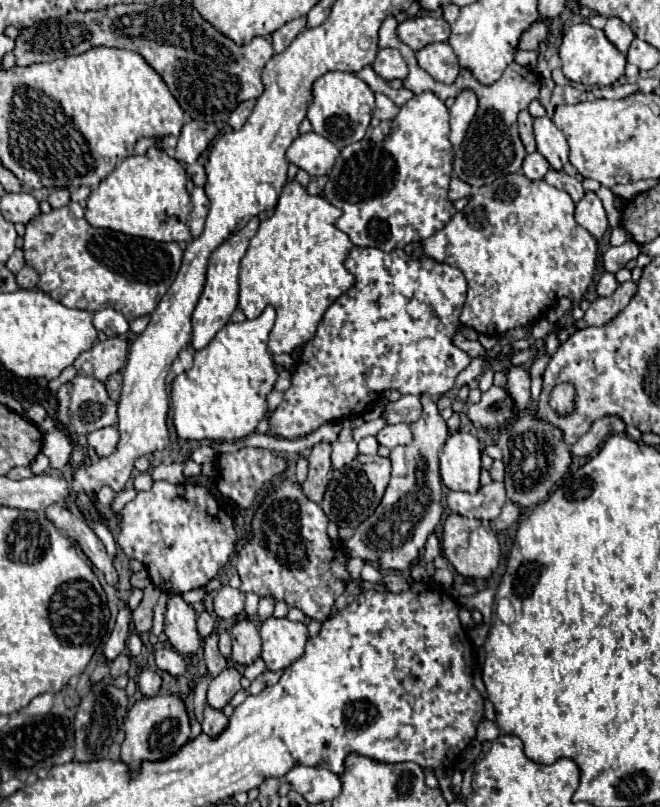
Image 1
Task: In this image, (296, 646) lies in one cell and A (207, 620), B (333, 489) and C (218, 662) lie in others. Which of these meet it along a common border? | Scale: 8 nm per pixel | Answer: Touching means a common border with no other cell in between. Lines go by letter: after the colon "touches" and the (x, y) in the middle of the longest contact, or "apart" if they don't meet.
A: apart
B: apart
C: apart

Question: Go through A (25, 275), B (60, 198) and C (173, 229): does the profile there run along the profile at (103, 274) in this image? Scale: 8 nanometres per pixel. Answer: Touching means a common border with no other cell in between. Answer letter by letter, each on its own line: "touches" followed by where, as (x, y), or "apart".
A: touches (36, 273)
B: touches (62, 206)
C: touches (126, 233)

